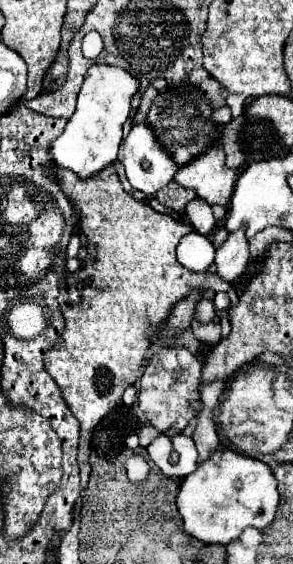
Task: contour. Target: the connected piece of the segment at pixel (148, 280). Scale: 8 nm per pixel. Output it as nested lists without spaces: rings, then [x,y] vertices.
[[[109,165],[99,175],[93,175],[93,179],[77,179],[73,171],[59,169],[53,173],[53,177],[59,181],[65,195],[77,205],[81,215],[81,229],[89,243],[97,245],[97,259],[85,261],[83,269],[77,273],[67,275],[61,281],[59,287],[59,305],[65,315],[65,333],[61,335],[57,347],[49,351],[45,357],[45,369],[59,385],[63,399],[67,401],[69,409],[81,423],[81,439],[79,439],[79,459],[81,469],[89,469],[89,451],[91,451],[91,437],[99,421],[113,411],[117,405],[121,405],[123,391],[137,381],[139,367],[145,359],[145,351],[149,349],[151,341],[145,337],[145,329],[149,325],[161,325],[163,319],[169,317],[173,305],[187,297],[191,287],[197,289],[213,289],[213,291],[229,291],[231,283],[225,283],[217,273],[203,271],[195,273],[185,269],[177,261],[177,245],[181,237],[193,231],[189,223],[175,221],[171,215],[163,215],[153,211],[145,201],[137,201],[131,197],[119,181],[119,175],[113,165]]]

